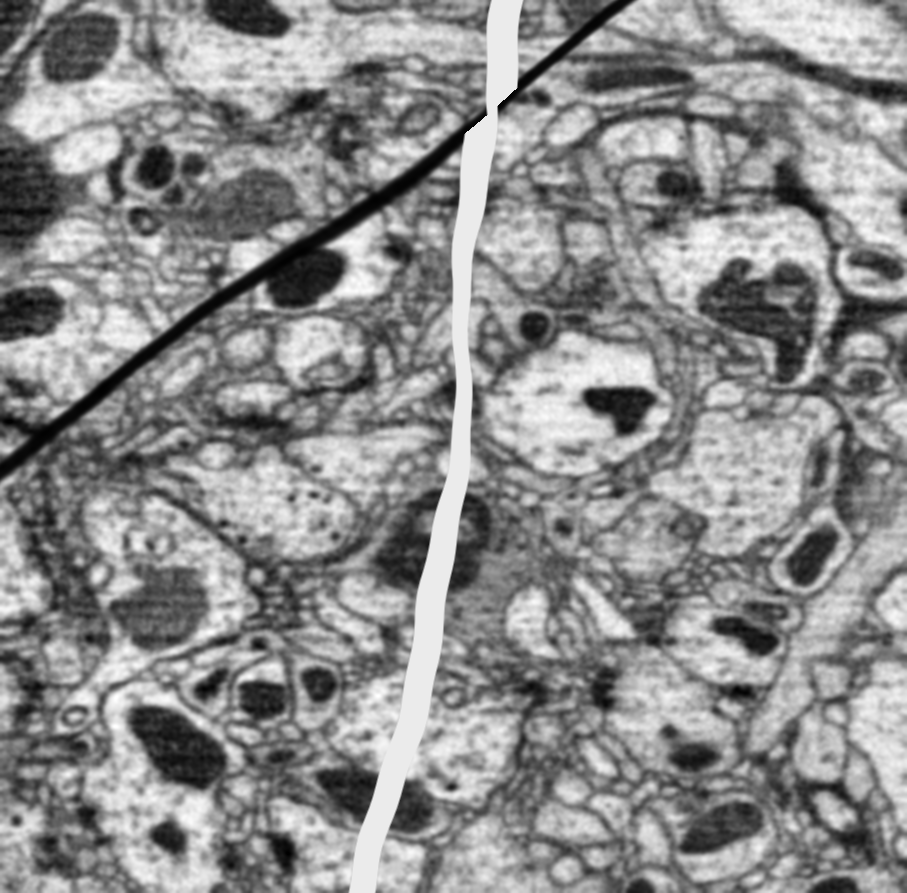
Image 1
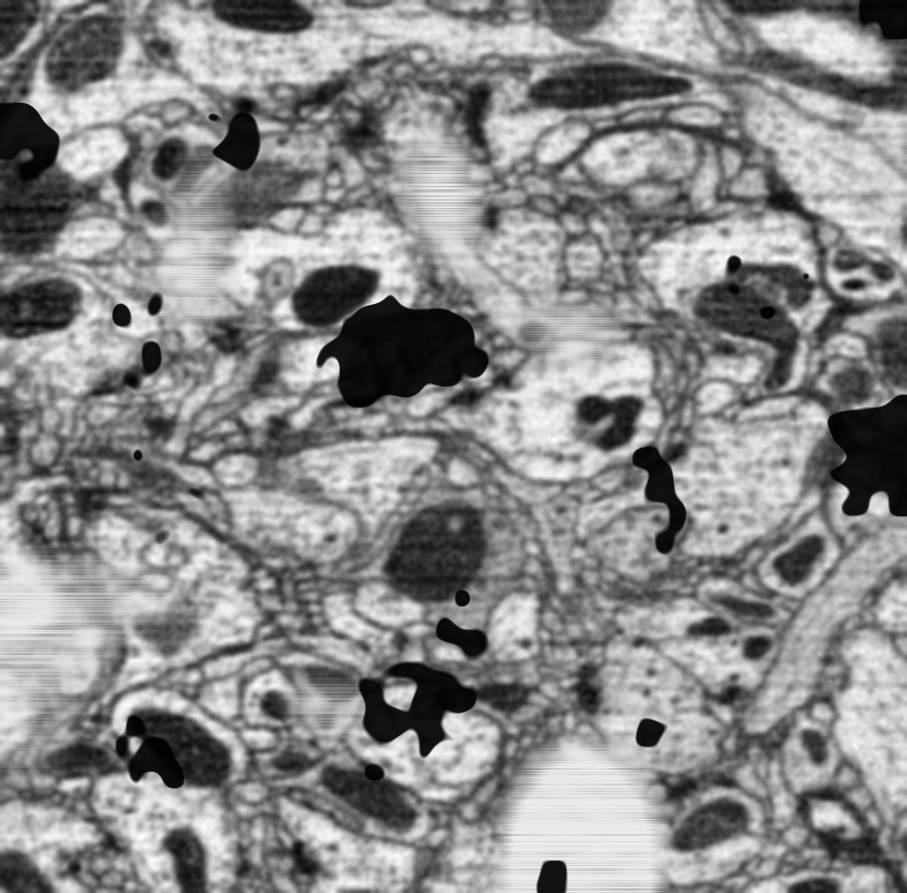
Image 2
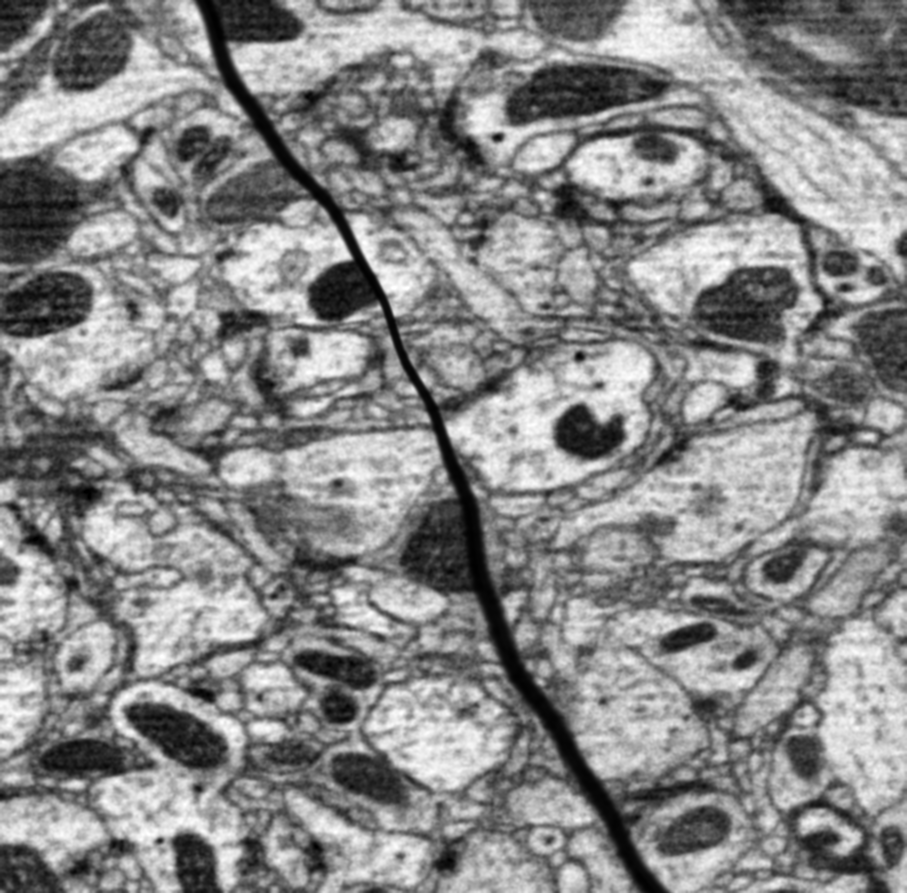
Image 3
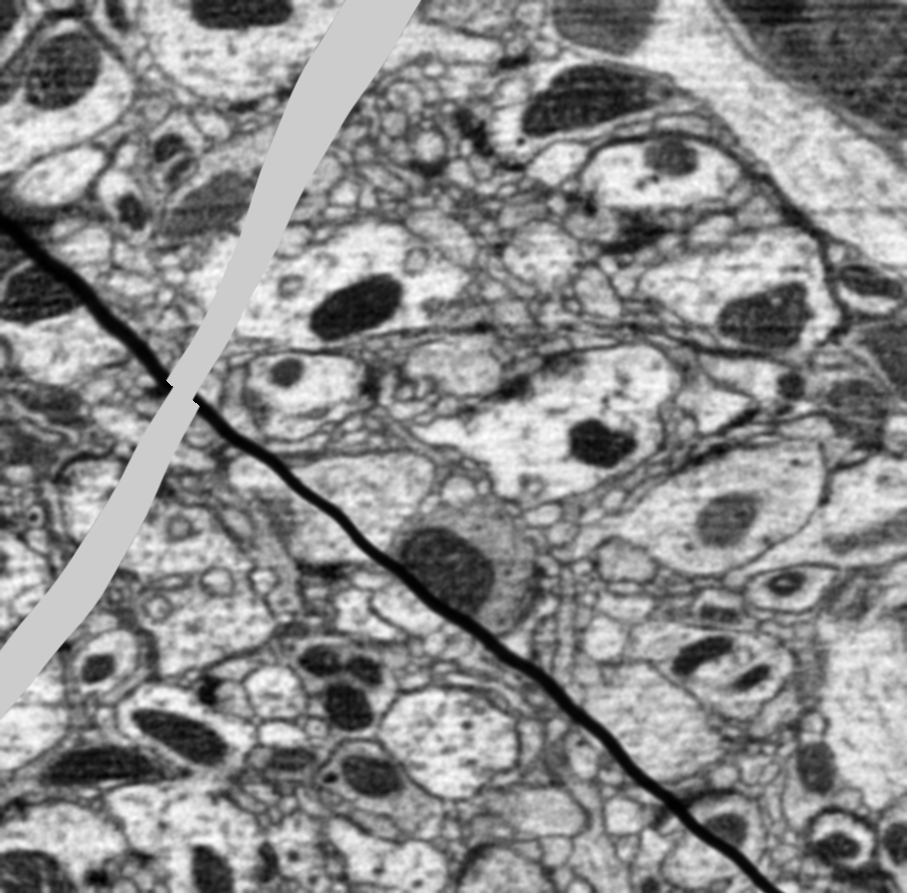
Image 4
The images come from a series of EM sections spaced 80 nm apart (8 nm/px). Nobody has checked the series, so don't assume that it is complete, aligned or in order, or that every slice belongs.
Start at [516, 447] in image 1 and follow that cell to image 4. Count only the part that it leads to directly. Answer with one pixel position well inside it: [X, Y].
[595, 414]

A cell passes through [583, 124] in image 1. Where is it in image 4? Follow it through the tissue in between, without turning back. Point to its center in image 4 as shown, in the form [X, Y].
[551, 167]

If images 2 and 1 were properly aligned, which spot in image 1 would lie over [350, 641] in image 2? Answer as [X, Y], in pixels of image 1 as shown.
[334, 634]

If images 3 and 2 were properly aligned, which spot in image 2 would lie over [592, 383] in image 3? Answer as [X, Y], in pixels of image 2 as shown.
[599, 379]

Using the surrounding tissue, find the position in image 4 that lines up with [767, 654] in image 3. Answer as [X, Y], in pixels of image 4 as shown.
[779, 666]

